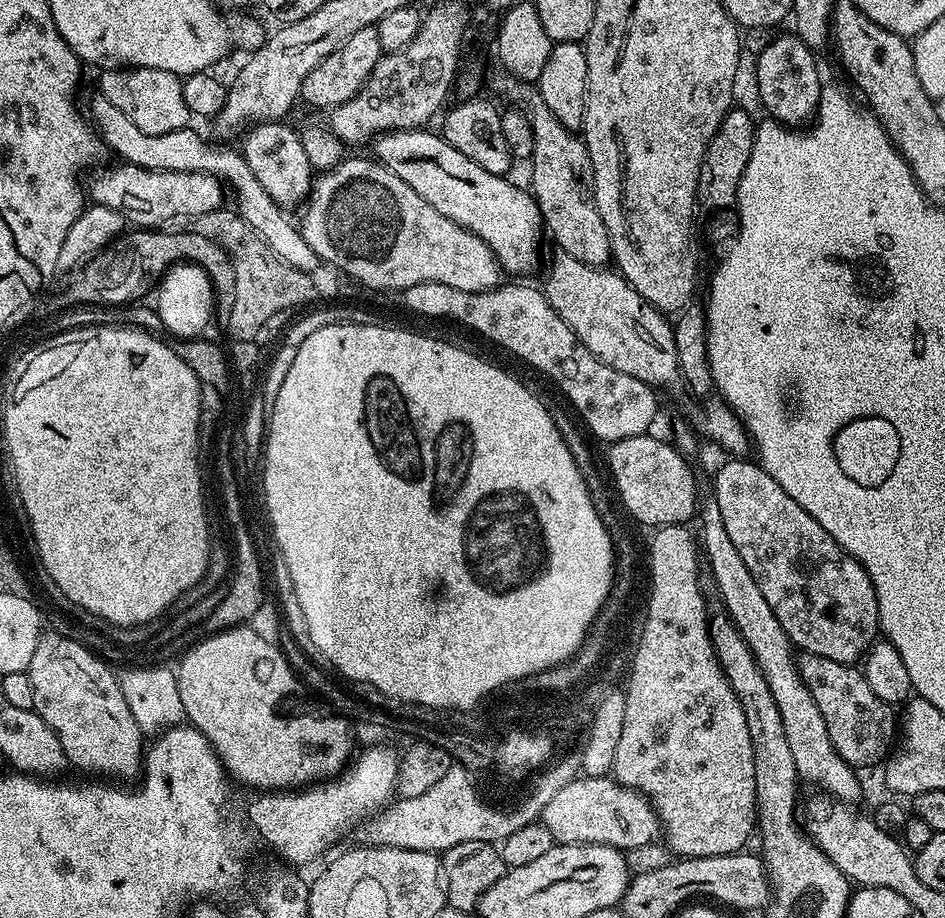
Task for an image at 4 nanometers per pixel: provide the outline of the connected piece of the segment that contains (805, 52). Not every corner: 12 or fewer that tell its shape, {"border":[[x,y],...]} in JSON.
{"border":[[776,36],[756,60],[756,92],[789,129],[820,107],[817,53]]}

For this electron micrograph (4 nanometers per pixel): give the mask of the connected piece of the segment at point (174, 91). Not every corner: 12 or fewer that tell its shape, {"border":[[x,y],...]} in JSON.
{"border":[[106,68],[99,95],[145,134],[189,127],[184,81]]}

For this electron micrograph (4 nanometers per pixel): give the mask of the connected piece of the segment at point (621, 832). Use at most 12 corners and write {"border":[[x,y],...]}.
{"border":[[611,775],[562,786],[539,823],[557,844],[621,850],[662,832],[647,796]]}

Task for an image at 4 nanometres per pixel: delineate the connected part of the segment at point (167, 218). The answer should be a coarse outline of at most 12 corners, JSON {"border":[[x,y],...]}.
{"border":[[133,164],[100,172],[92,204],[156,230],[210,214],[226,188],[201,172]]}

